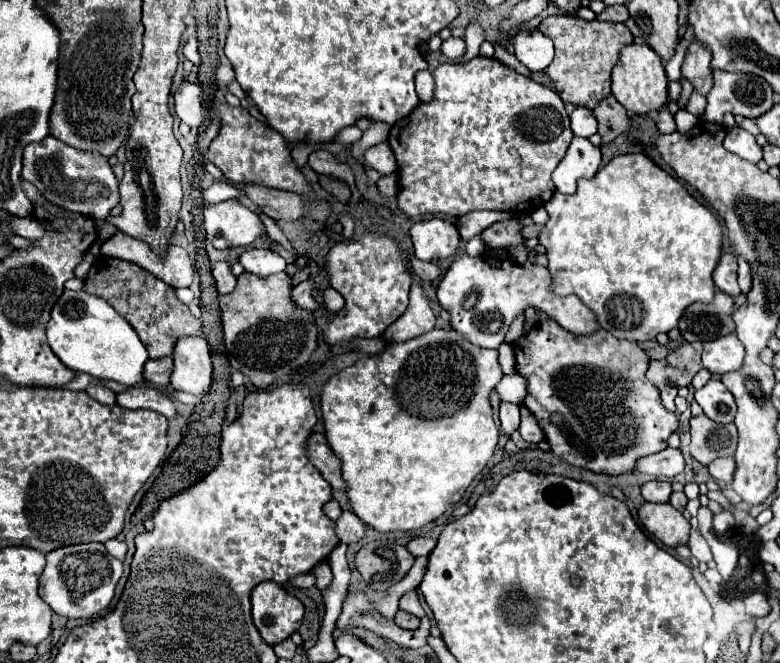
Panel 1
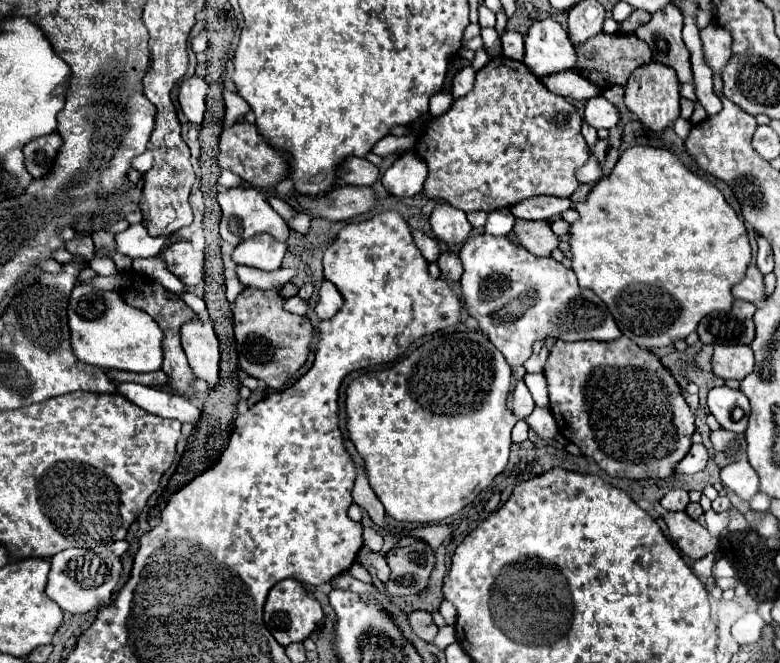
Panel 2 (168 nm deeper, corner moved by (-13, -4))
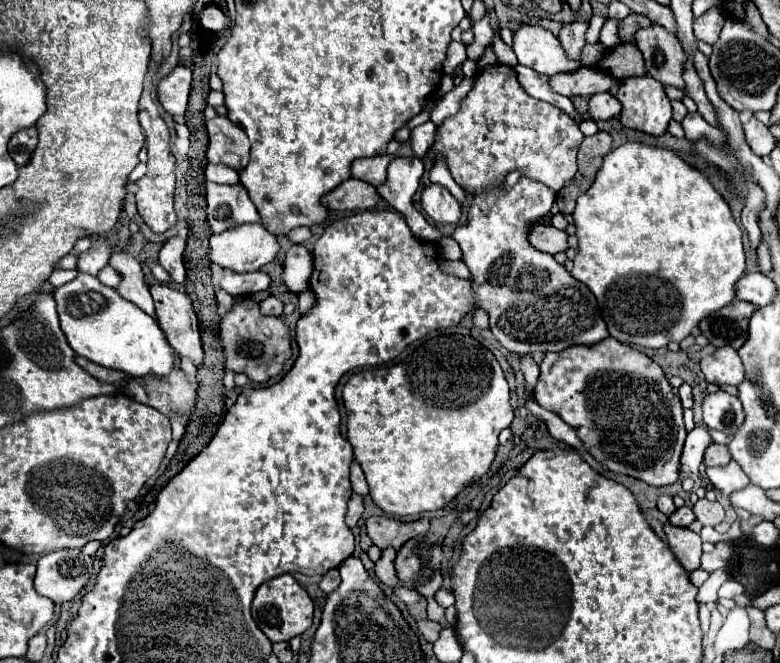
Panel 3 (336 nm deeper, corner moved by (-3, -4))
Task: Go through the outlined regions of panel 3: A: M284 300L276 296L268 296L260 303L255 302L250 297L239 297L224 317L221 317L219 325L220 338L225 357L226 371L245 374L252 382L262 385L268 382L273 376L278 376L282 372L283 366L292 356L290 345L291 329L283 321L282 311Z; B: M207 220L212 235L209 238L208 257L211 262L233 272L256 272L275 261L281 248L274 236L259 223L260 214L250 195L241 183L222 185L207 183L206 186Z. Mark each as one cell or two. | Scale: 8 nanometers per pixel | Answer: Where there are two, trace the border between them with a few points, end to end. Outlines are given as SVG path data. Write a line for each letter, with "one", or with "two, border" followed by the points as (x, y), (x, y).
A: two, border (259, 303), (259, 310), (265, 315), (282, 317)
B: two, border (258, 223), (240, 223), (218, 233), (212, 233)

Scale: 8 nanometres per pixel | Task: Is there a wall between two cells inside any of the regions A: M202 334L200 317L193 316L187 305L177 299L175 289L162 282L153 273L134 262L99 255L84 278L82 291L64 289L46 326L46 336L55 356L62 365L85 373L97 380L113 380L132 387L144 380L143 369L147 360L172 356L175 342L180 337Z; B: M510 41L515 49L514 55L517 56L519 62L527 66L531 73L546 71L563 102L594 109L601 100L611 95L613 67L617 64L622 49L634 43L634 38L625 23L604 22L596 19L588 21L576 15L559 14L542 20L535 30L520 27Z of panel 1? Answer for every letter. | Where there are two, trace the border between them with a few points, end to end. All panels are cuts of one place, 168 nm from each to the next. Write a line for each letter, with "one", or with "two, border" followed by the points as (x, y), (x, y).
A: two, border (82, 291), (99, 295), (120, 313), (130, 323), (150, 358)
B: two, border (537, 28), (553, 42), (553, 56), (545, 68), (546, 70)

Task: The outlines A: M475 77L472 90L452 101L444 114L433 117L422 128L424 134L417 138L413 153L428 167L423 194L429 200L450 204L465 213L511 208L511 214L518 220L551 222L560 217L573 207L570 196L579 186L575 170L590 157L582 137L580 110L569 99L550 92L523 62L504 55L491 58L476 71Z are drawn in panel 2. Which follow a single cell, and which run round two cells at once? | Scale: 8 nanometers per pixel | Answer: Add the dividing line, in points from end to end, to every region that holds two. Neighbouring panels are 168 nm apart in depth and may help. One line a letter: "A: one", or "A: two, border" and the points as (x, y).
A: two, border (569, 198), (553, 195), (528, 197), (519, 201), (511, 209)

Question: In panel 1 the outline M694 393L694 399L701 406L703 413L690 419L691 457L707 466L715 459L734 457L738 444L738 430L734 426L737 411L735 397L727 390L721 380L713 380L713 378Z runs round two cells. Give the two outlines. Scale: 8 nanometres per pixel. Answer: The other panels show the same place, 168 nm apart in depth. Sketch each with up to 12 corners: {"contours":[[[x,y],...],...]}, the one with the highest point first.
{"contours":[[[711,378],[694,393],[707,418],[734,423],[735,397],[721,380]],[[690,419],[690,453],[708,466],[734,457],[734,423]]]}

